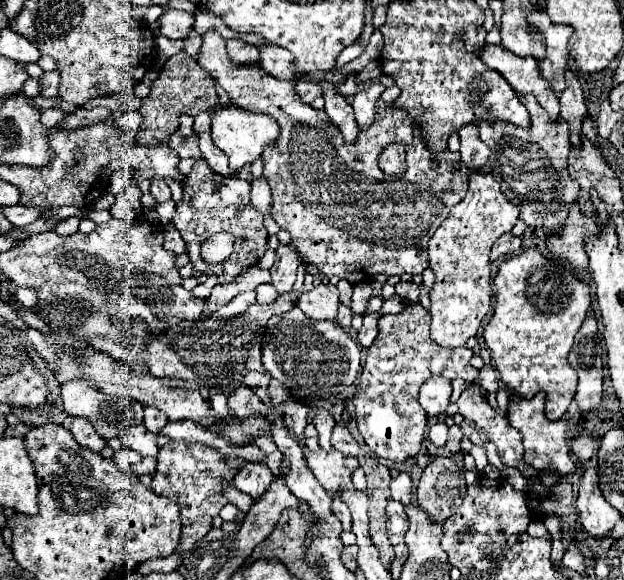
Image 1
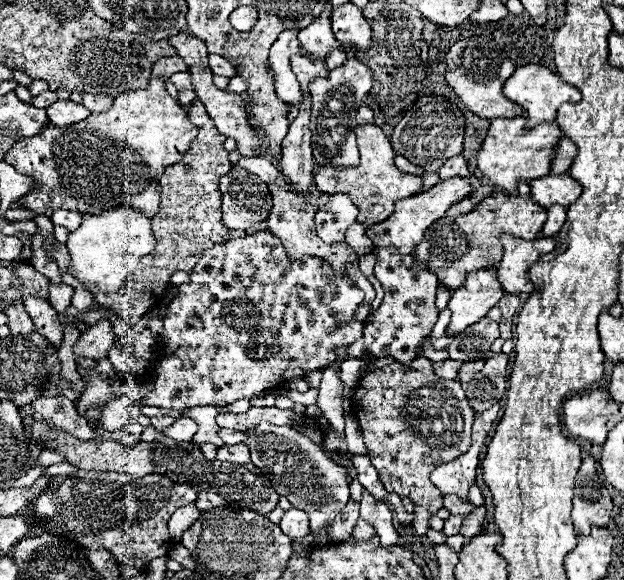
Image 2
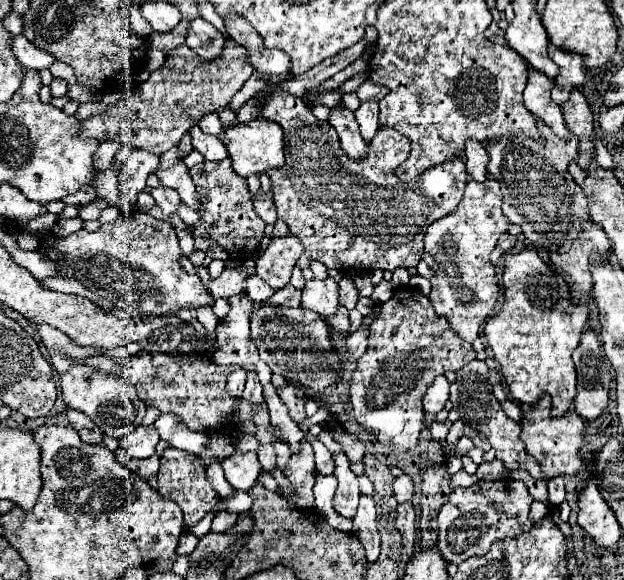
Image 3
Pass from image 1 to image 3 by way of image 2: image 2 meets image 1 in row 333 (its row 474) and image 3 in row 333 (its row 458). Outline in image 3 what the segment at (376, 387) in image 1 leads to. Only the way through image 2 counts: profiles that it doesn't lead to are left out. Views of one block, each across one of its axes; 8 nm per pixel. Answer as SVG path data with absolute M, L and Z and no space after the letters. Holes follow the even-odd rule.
M406 288L396 292L386 304L382 306L382 314L370 324L370 346L366 354L356 362L356 370L352 372L352 384L350 384L350 400L354 406L354 418L356 422L372 432L378 442L390 446L394 452L408 452L418 444L418 436L422 430L424 410L422 410L422 396L424 390L430 386L430 382L444 374L454 372L466 366L470 360L476 358L476 352L468 342L458 338L444 318L438 318L432 310L430 300L422 294L422 302L418 302L420 292Z

